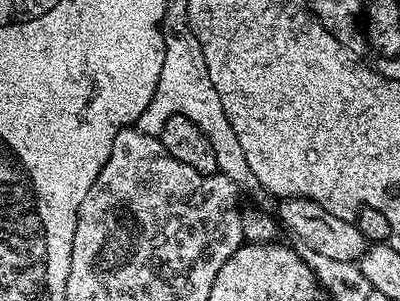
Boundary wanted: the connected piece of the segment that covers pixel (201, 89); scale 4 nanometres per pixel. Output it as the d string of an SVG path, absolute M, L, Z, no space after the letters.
M169 17L164 20L163 30L165 32L163 73L159 73L159 85L155 85L155 97L151 97L151 105L147 105L147 109L143 109L145 119L140 116L137 119L135 124L137 130L140 131L145 127L144 135L148 131L155 131L160 135L163 125L172 115L182 115L195 121L195 125L199 125L199 129L203 129L203 133L207 133L211 145L215 145L218 172L226 175L244 194L246 191L253 198L250 200L262 211L272 212L275 207L274 196L265 191L263 185L259 185L259 177L255 177L255 173L251 173L251 165L247 165L247 156L243 153L243 148L239 146L239 137L235 137L235 129L231 129L231 121L227 121L227 113L223 113L223 101L219 101L219 93L215 93L215 85L211 85L211 73L207 73L207 61L203 61L203 49L190 31L188 22L181 17L178 19Z

